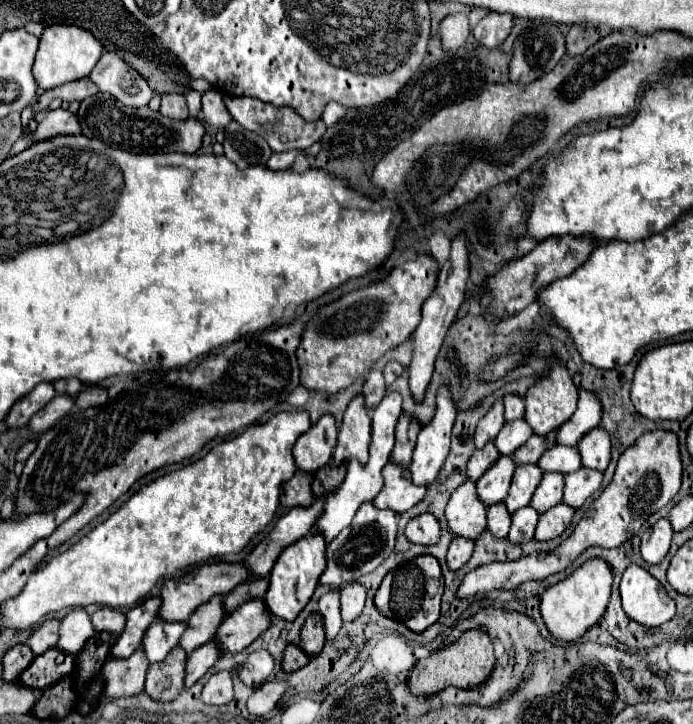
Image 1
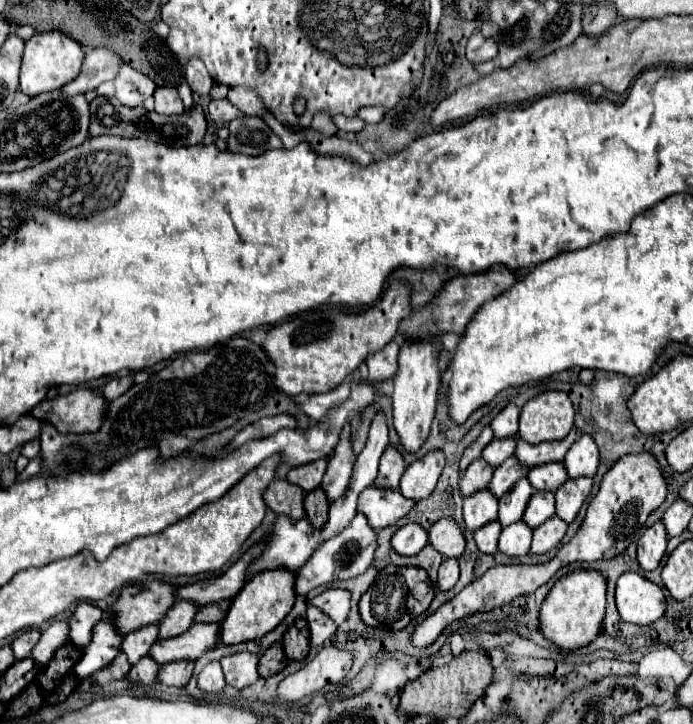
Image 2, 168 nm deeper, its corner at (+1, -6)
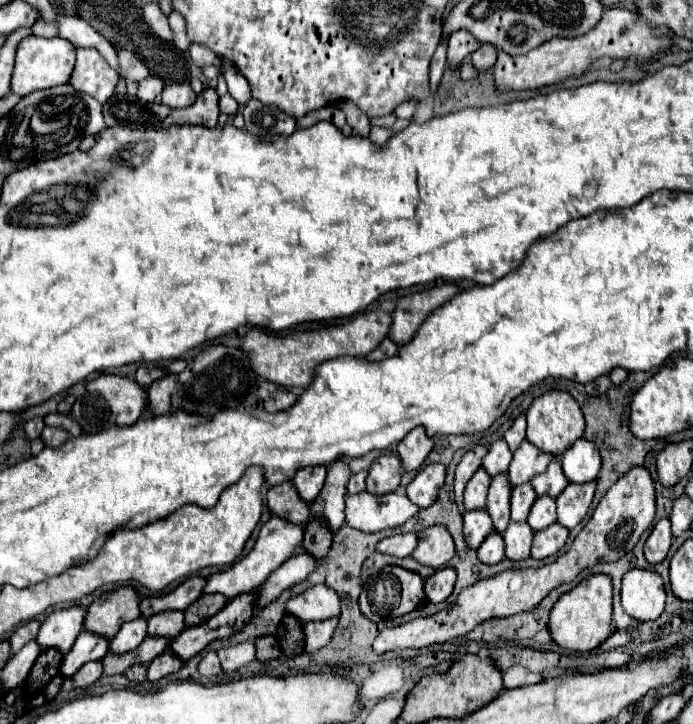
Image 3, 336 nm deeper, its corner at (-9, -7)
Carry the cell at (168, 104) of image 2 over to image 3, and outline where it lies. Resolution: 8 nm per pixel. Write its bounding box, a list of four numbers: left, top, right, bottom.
[162,84,196,108]

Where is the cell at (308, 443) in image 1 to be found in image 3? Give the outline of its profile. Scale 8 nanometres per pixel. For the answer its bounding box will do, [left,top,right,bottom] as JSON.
[292,468,326,504]

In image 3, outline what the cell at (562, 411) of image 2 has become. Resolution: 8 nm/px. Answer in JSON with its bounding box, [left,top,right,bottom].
[526,390,584,456]

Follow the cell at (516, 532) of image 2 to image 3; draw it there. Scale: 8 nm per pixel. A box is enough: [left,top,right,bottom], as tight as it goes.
[502,520,534,560]

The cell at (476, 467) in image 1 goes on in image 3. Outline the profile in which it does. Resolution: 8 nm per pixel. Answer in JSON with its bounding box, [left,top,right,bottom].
[464,470,490,510]

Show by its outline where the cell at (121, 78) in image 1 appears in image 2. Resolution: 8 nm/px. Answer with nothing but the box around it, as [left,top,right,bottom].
[114,65,156,107]

